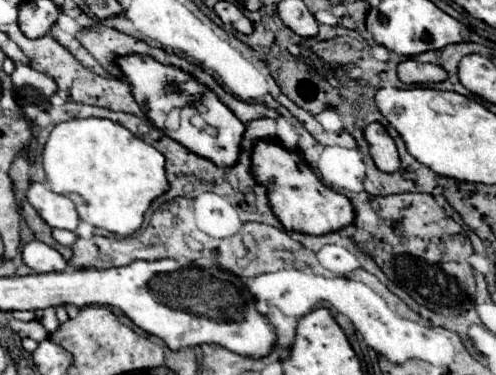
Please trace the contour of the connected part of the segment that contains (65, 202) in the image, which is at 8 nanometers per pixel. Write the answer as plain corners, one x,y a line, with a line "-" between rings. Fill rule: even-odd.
31,183
27,189
27,201
35,207
39,217
53,229
75,231
79,225
79,215
75,205
65,195
53,193
43,183

